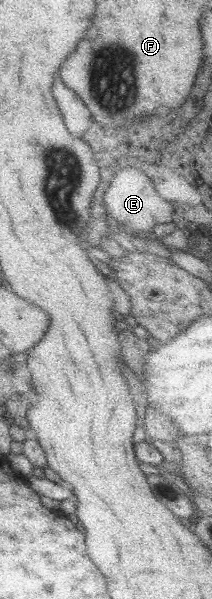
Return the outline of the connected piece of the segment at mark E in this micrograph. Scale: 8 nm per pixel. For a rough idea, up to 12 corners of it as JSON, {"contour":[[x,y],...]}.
{"contour":[[122,169],[102,189],[105,213],[134,233],[172,223],[176,205]]}

